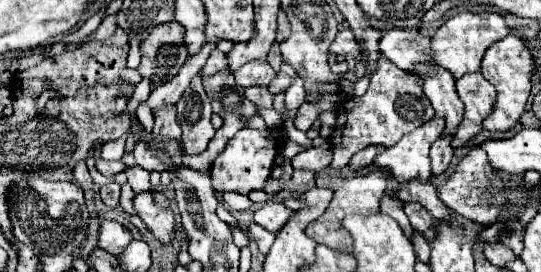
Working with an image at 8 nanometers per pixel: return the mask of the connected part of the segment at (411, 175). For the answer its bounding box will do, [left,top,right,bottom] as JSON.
[374,117,444,183]

